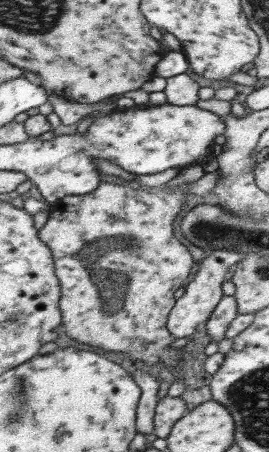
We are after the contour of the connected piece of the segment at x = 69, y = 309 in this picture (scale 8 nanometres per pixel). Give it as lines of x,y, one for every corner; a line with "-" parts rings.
130,181
129,185
115,185
114,183
98,183
98,187
94,191
84,195
70,195
64,196
49,204
49,214
44,225
37,231
42,243
46,244
49,252
52,254
53,266
55,267
55,276
59,281
60,297
58,300
58,307
61,313
60,328
65,335
70,339
75,339
80,343
92,345
92,347
99,347
103,351
109,353
123,353
129,357
132,362
141,361
144,365
164,365
166,369
172,371
172,375
180,373
182,367
182,351
180,348
170,348
170,343
175,340
175,337
167,330
165,326
167,315
174,305
175,299
174,291
182,287
182,283
188,279
194,261
190,253
183,244
180,244
172,234
172,219
180,213
182,203
188,199
188,187
190,183
182,183
178,185
173,191
166,189
166,184
159,187
145,187
134,181

